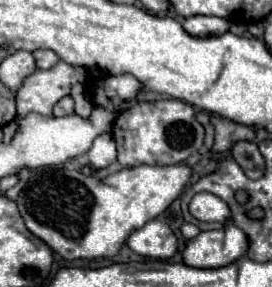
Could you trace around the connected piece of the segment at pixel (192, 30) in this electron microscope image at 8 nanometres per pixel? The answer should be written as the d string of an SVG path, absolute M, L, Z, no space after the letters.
M190 16L182 26L190 36L212 36L228 32L228 20L216 16Z

